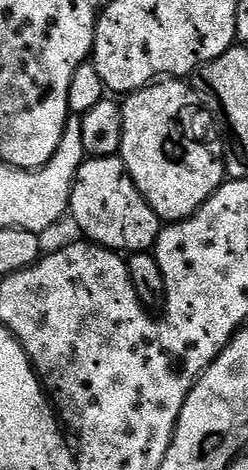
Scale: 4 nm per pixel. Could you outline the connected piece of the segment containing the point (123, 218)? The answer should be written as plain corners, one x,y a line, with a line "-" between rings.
122,156
93,157
84,160
76,171
74,183
71,185
71,201
69,217
75,220
75,225
84,233
88,242
102,245
104,249
118,251
123,255
146,253
154,250
155,240
159,238
161,222
159,216
145,203
141,191
133,183
129,171
125,167

